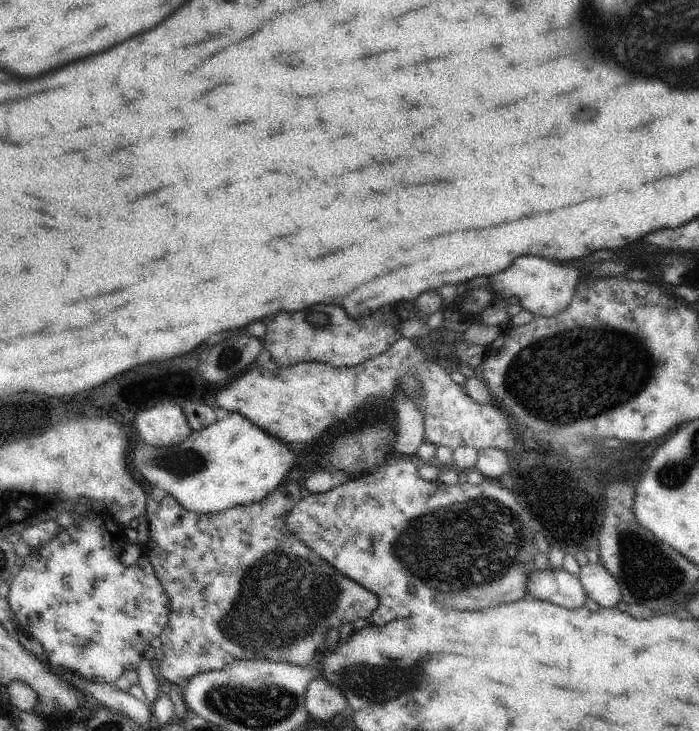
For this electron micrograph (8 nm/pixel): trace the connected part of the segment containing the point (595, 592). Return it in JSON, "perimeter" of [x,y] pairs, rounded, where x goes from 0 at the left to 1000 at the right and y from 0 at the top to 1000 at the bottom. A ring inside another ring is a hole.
{"perimeter":[[[856,770],[831,772],[827,787],[841,818],[847,818],[858,833],[881,830],[890,818],[887,803],[864,774]]]}

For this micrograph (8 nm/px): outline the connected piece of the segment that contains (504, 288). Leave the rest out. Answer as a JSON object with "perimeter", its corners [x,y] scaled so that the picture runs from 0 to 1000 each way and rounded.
{"perimeter":[[[747,350],[727,369],[704,378],[701,391],[711,408],[740,412],[767,434],[788,434],[813,421],[830,380],[830,369],[815,361],[795,361],[770,350]]]}

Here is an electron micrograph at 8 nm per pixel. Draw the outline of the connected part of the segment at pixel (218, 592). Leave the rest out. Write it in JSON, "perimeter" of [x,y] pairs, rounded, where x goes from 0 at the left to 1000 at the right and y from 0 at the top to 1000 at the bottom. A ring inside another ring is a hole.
{"perimeter":[[[423,658],[411,661],[401,662],[366,689],[340,691],[310,702],[270,699],[243,677],[232,684],[210,680],[212,741],[205,758],[215,763],[243,821],[240,854],[226,870],[235,891],[227,918],[256,945],[279,925],[318,917],[335,904],[385,903],[433,912],[448,908],[475,859],[512,845],[526,848],[538,834],[542,821],[535,810],[486,785],[412,728],[411,706],[436,674]]]}

